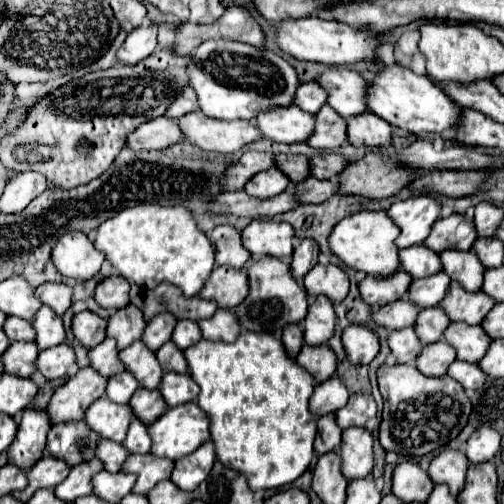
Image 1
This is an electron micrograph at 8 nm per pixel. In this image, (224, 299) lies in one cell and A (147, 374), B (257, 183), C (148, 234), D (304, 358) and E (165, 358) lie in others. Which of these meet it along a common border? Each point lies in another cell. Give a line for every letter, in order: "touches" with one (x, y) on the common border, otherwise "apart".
A: apart
B: apart
C: touches (206, 281)
D: apart
E: apart

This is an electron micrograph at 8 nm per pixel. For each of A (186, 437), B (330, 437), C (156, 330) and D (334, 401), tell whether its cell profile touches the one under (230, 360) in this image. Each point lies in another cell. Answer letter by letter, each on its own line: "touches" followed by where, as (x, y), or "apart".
A: touches (207, 417)
B: touches (316, 436)
C: apart
D: touches (308, 403)

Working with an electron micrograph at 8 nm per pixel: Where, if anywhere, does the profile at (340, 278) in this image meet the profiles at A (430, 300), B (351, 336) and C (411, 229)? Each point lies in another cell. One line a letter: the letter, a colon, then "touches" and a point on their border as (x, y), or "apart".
A: apart
B: apart
C: apart

